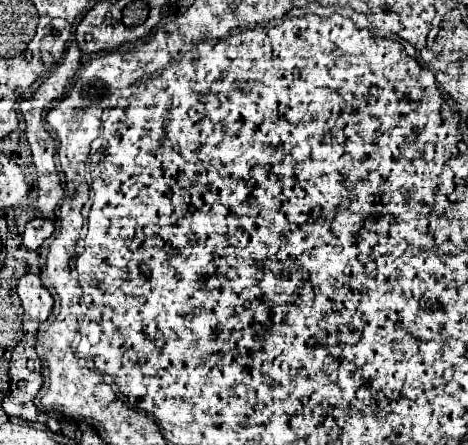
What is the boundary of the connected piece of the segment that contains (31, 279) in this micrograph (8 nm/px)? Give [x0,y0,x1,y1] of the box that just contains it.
[17,274,53,340]

